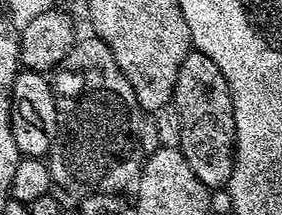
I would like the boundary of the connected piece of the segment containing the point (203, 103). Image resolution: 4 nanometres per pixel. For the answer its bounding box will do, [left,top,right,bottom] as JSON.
[172,48,236,188]

